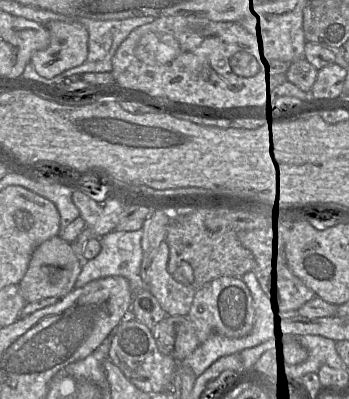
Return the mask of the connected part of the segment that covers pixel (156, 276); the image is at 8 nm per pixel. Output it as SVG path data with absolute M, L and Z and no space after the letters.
M162 242L148 269L148 290L168 316L187 316L196 291L177 282L168 272L169 246Z

